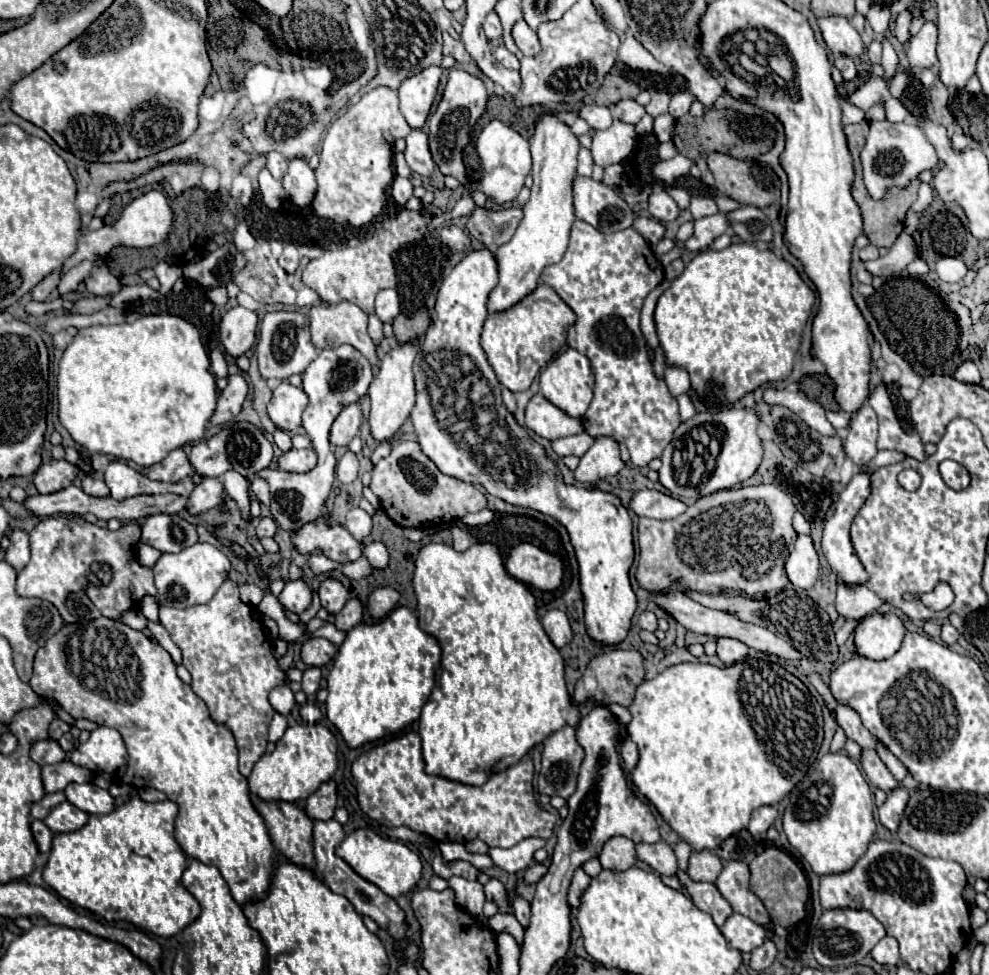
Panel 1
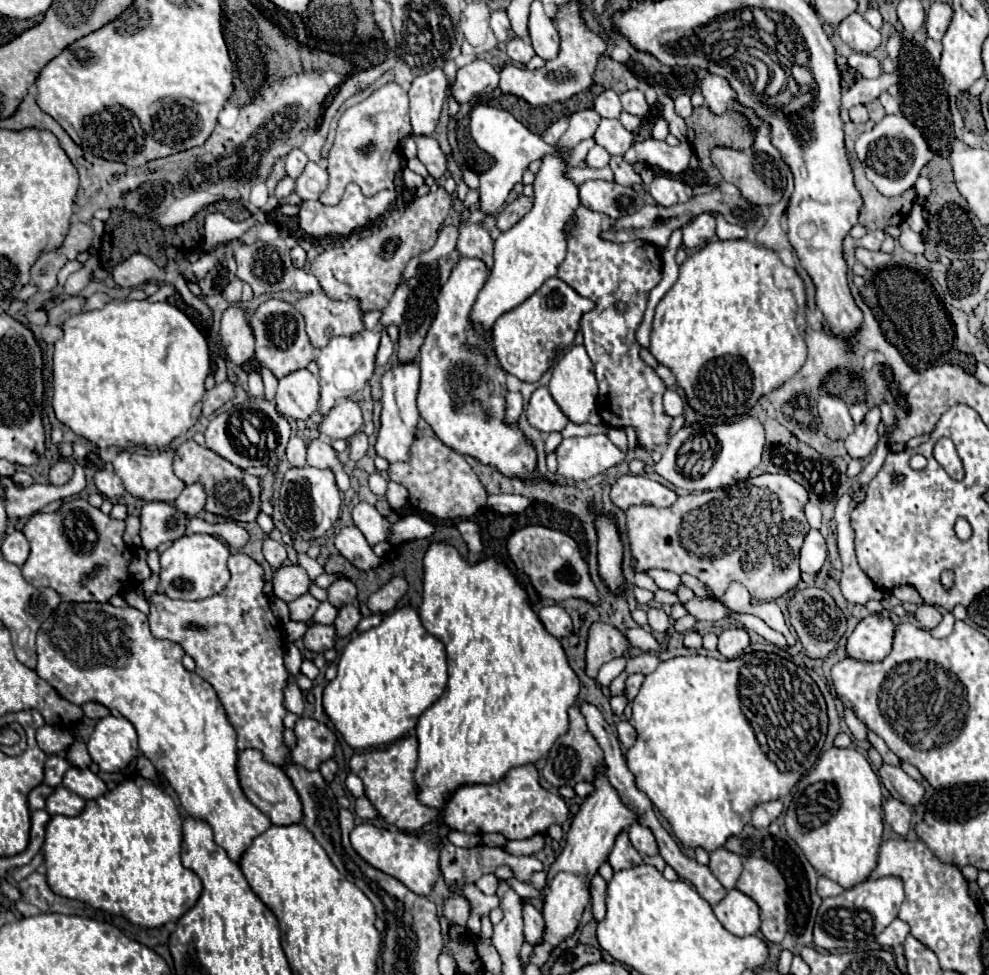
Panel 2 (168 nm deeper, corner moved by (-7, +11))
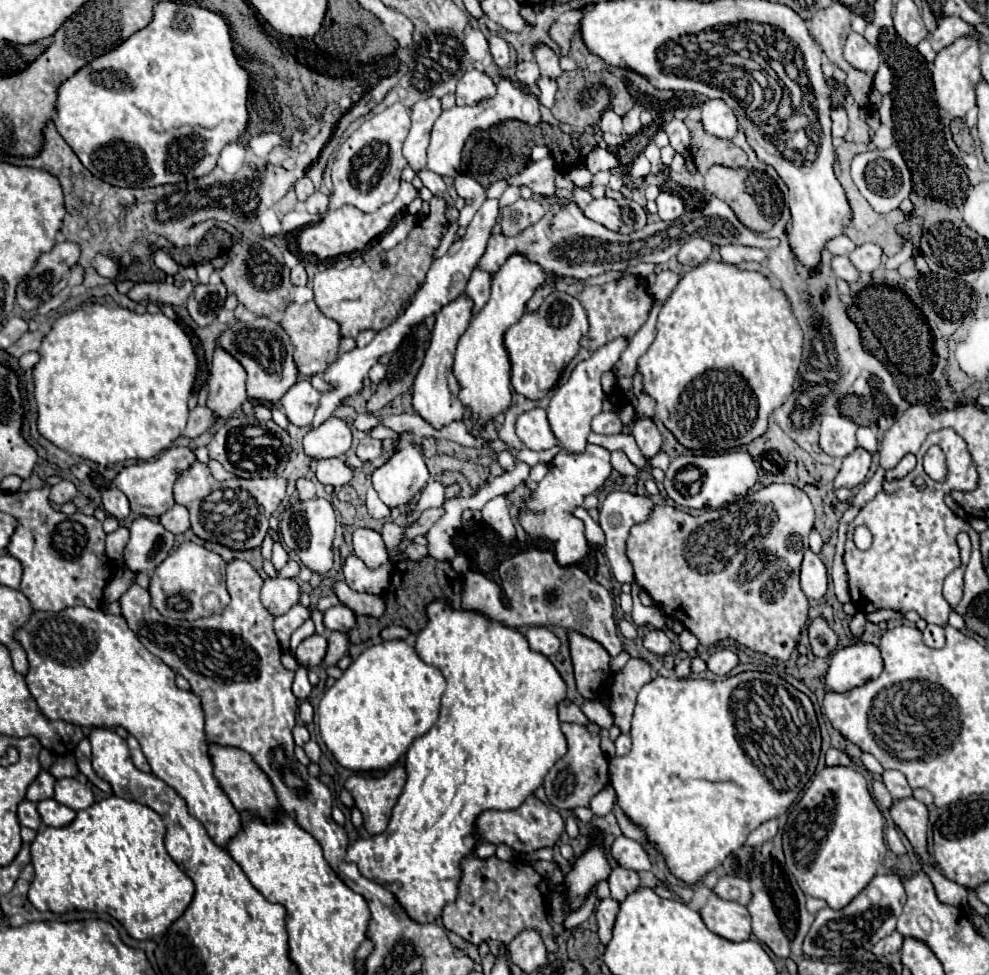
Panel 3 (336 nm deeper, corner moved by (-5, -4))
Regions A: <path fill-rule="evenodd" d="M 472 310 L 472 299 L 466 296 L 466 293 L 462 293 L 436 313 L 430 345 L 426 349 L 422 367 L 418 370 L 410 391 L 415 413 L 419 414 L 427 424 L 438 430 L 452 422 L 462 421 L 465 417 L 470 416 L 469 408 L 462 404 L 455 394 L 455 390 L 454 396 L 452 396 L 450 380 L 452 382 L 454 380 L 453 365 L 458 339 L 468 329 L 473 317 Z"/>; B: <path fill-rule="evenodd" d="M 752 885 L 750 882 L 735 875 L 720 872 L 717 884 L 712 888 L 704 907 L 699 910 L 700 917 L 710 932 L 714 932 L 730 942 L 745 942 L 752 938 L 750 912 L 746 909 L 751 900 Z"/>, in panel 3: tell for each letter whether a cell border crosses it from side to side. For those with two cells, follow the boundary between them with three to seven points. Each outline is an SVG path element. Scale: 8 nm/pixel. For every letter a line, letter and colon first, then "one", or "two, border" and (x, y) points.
A: one
B: two, border (712, 893), (721, 899), (736, 901), (745, 906)

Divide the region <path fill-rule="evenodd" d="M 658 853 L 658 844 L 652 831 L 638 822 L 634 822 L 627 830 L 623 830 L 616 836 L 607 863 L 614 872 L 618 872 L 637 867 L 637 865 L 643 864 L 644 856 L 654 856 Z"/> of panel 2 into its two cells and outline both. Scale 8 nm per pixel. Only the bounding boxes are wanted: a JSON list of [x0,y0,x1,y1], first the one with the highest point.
[[627,822,659,856],[607,830,643,872]]

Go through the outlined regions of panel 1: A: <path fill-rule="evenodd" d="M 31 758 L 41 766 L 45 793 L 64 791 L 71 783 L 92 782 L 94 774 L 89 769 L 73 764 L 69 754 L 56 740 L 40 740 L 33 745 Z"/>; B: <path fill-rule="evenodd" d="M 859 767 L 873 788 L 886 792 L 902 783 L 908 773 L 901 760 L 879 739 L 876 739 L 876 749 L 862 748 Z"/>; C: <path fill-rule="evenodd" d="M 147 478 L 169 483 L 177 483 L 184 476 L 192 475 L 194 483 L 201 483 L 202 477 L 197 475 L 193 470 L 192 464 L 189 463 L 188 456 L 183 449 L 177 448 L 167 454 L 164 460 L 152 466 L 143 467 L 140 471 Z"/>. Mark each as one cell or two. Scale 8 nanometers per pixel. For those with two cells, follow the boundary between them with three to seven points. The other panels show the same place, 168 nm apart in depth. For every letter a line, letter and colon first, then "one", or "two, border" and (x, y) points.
A: two, border (68, 758), (54, 763), (41, 767)
B: two, border (876, 748), (877, 754), (888, 771), (899, 782)
C: one

